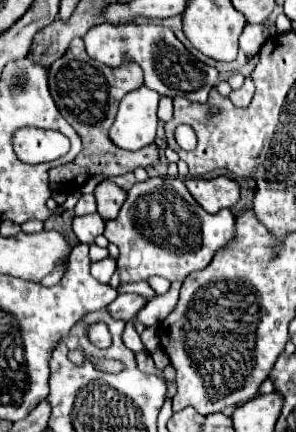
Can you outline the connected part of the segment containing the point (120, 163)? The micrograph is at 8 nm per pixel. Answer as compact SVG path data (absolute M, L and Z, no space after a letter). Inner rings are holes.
M81 38L71 40L67 52L59 60L55 60L53 66L49 68L49 90L51 90L51 96L53 96L59 112L63 114L63 118L81 136L83 150L73 162L49 170L51 190L63 192L63 194L67 194L67 192L73 194L93 174L105 174L109 178L123 176L127 172L133 172L135 168L147 168L157 160L155 146L147 146L139 152L127 152L117 146L111 146L111 140L107 136L107 132L115 120L119 102L125 96L125 90L137 90L141 84L143 84L143 72L133 62L119 66L119 68L101 66L99 62L87 58Z

